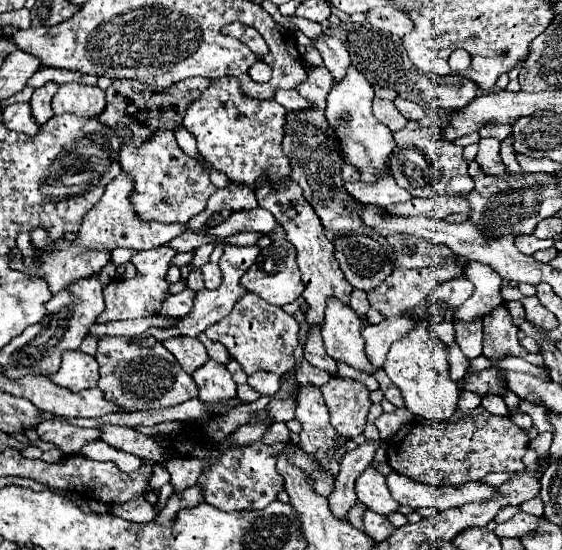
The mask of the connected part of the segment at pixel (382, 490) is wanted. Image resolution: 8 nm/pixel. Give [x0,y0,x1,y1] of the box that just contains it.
[356,449,400,517]

